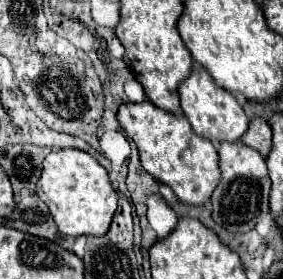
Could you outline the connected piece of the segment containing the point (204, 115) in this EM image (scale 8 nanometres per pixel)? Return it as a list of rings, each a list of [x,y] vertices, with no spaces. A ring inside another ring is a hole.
[[[193,68],[191,76],[181,82],[179,96],[181,96],[181,108],[189,124],[193,126],[193,132],[201,138],[209,138],[211,142],[239,142],[249,128],[249,118],[245,116],[237,98],[227,90],[219,88],[205,70]]]

